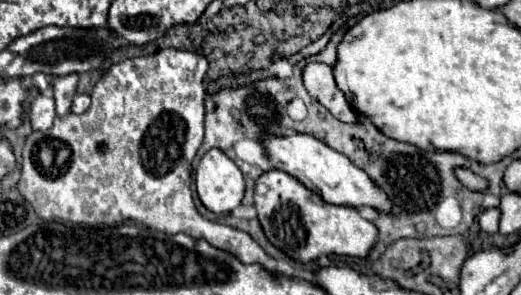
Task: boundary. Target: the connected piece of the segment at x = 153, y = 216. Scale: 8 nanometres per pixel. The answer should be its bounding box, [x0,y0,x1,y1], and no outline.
[20,48,280,276]

